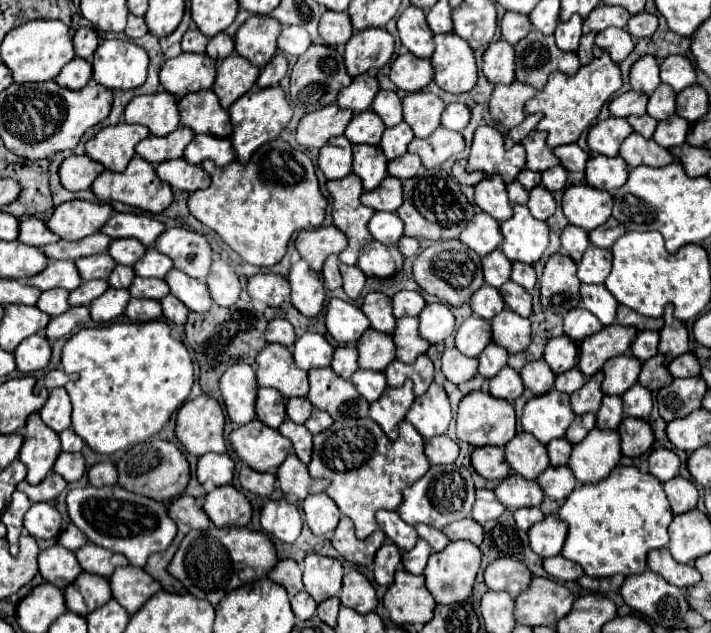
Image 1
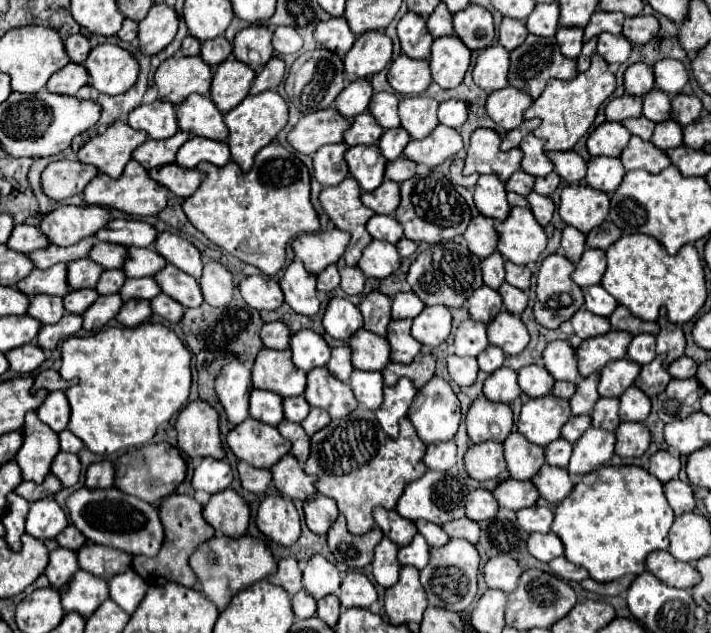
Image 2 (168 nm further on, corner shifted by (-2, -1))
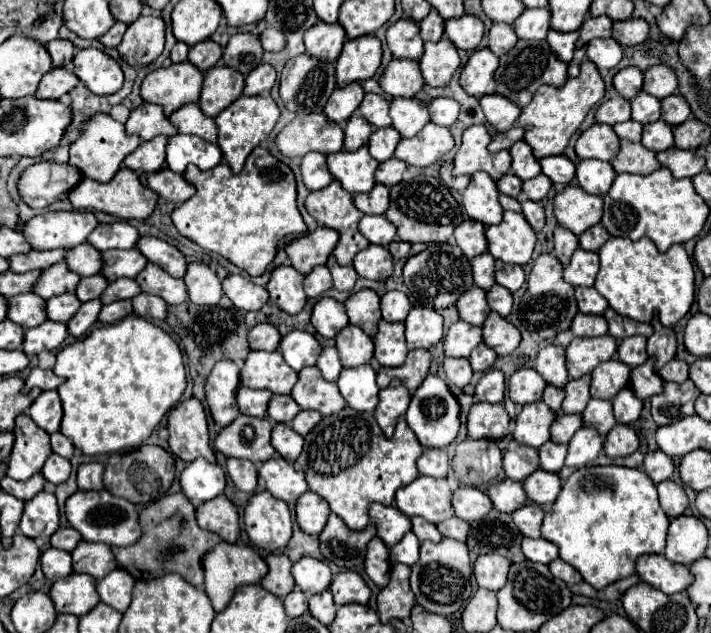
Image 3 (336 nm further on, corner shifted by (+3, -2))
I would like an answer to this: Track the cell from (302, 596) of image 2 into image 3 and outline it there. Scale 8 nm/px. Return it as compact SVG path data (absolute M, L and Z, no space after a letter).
M294 589L288 597L284 597L284 609L288 617L300 617L308 611L308 597L300 589Z

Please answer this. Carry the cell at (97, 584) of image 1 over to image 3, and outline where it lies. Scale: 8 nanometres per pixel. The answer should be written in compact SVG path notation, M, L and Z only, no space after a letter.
M70 573L66 579L58 579L50 589L50 597L58 613L72 613L76 617L86 615L100 601L96 581L82 573Z

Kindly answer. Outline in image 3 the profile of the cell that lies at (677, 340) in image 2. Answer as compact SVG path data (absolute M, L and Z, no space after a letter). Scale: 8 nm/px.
M658 319L652 321L654 333L648 337L648 355L656 361L656 369L666 365L670 359L676 357L676 335L670 327L664 327Z

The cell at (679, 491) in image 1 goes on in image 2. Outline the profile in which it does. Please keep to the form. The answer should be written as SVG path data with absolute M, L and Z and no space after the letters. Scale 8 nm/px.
M673 478L665 484L665 494L667 494L667 500L669 500L675 516L693 512L695 496L693 496L693 488L689 484L681 482L679 478Z

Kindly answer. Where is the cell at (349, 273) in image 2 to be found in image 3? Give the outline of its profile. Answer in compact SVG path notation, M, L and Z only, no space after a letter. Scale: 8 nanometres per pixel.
M334 263L330 267L330 273L332 273L334 287L338 291L352 291L354 289L354 283L356 283L356 277L358 277L358 273L354 271L354 267L344 267L344 265Z

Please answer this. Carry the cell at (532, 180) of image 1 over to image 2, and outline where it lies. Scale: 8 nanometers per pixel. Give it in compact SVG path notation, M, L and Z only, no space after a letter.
M519 170L513 174L513 178L509 178L509 182L505 186L511 192L517 192L521 196L529 196L533 192L533 186L535 186L535 176L529 176L527 172Z

